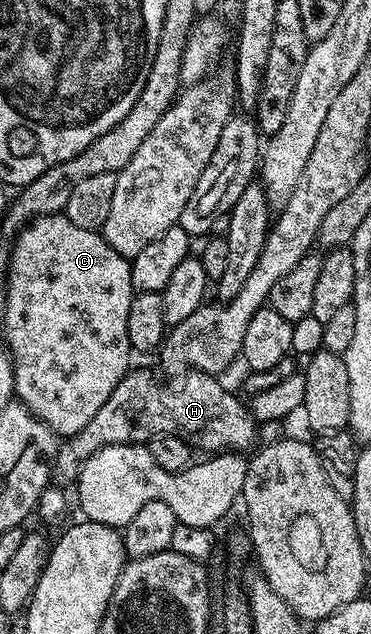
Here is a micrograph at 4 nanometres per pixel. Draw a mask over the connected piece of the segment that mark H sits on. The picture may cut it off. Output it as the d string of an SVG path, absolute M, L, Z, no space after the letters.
M129 370L88 425L57 447L52 480L60 486L75 485L83 464L96 451L115 444L143 445L157 432L173 432L193 449L200 451L201 448L204 454L243 453L244 448L257 443L258 423L244 400L240 401L230 389L223 388L213 373L192 370L185 376L188 377L184 384L172 389L163 388L148 372Z

